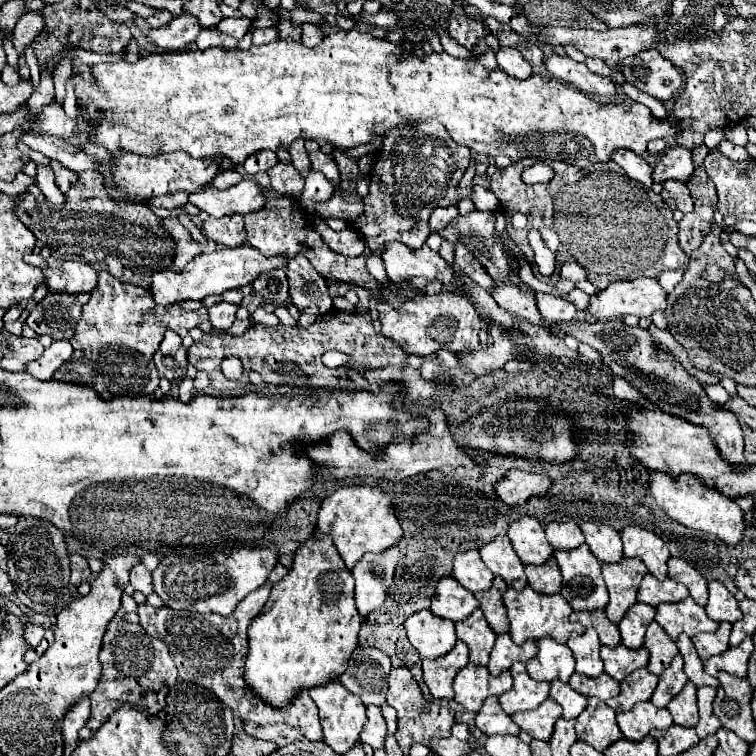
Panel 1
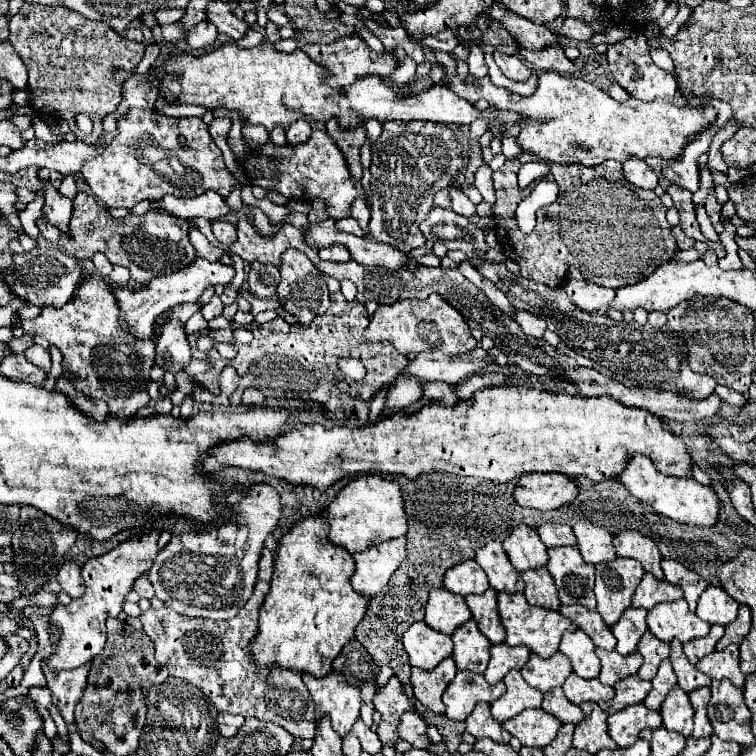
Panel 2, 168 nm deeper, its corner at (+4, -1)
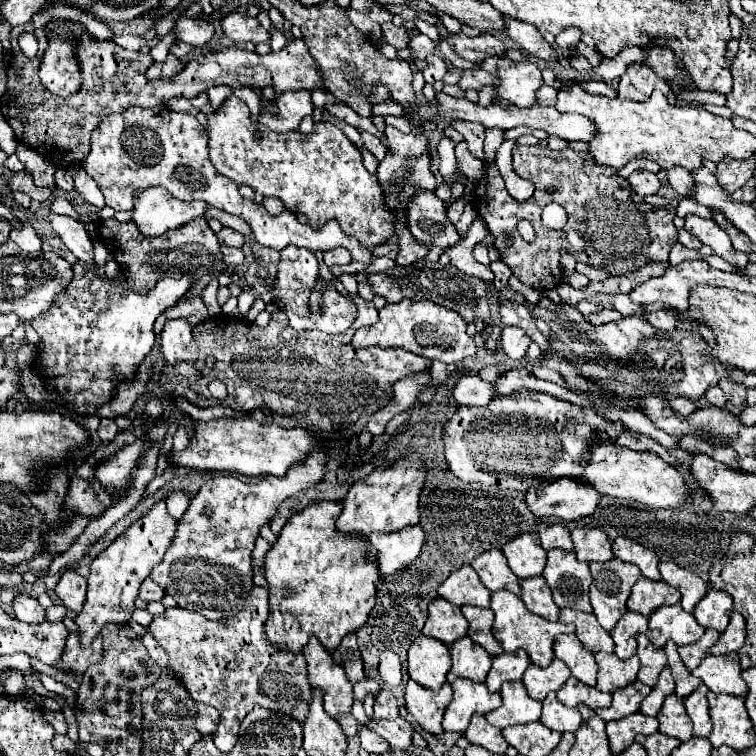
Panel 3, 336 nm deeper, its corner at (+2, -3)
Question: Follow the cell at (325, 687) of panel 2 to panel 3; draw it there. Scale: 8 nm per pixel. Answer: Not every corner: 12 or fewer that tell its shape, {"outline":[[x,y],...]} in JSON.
{"outline":[[316,640],[304,646],[308,680],[332,718],[352,710],[352,684]]}

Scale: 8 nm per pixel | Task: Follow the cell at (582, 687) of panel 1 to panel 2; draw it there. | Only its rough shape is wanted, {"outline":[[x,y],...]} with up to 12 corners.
{"outline":[[572,672],[564,694],[574,704],[612,700],[614,688]]}

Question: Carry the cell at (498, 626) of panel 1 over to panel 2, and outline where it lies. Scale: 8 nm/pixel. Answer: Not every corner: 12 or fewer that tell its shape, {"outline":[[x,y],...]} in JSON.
{"outline":[[496,592],[468,594],[480,632],[492,644],[504,642]]}

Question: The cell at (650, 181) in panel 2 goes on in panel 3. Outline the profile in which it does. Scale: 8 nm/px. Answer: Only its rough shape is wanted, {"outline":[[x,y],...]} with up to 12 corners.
{"outline":[[634,172],[628,178],[638,196],[660,190],[660,180],[652,172]]}

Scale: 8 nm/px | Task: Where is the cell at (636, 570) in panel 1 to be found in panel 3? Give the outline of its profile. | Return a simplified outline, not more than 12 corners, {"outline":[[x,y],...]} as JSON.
{"outline":[[618,558],[590,564],[590,604],[604,630],[628,612],[640,578]]}

